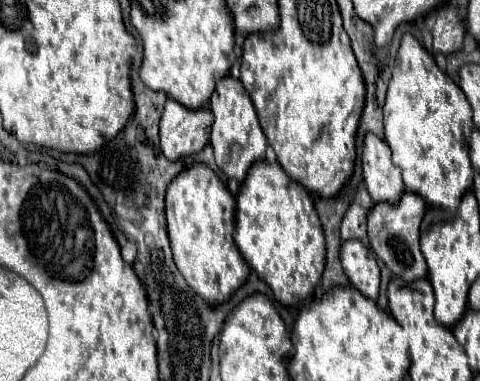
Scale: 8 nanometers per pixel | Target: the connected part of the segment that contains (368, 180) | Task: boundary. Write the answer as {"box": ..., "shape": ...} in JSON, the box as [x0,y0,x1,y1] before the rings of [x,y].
{"box":[362,134,404,204],"shape":[[[368,134],[368,138],[364,140],[362,166],[364,166],[364,184],[368,188],[372,202],[396,204],[396,200],[400,200],[404,192],[400,168],[392,164],[388,144],[374,134]]]}

